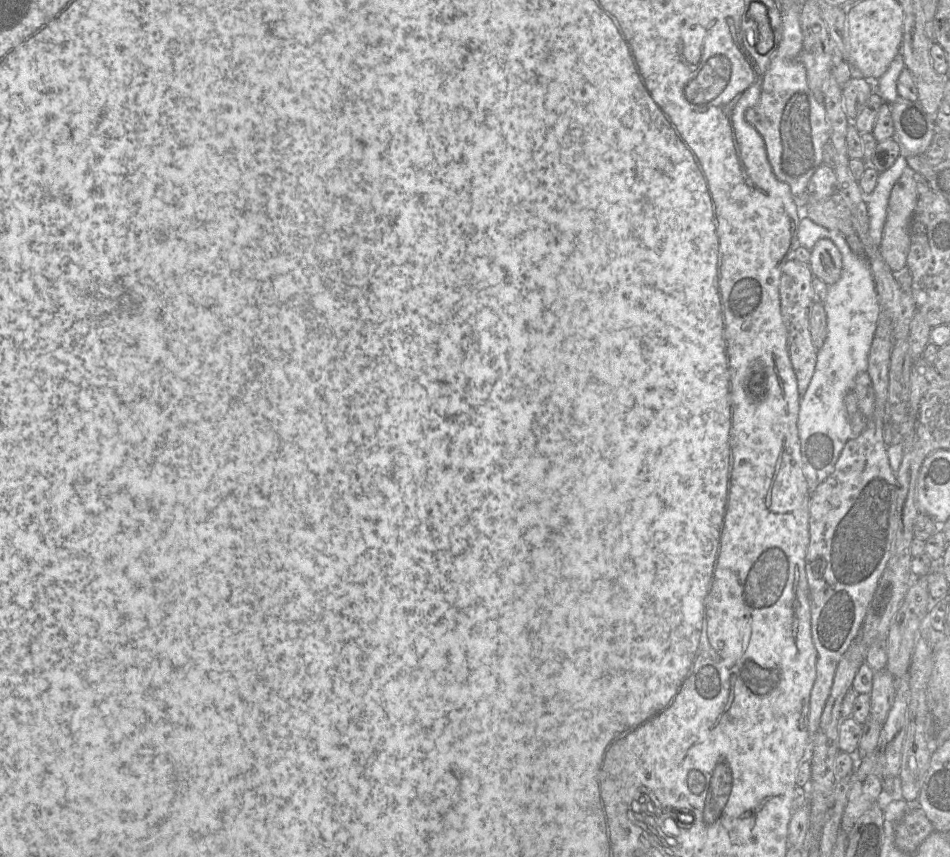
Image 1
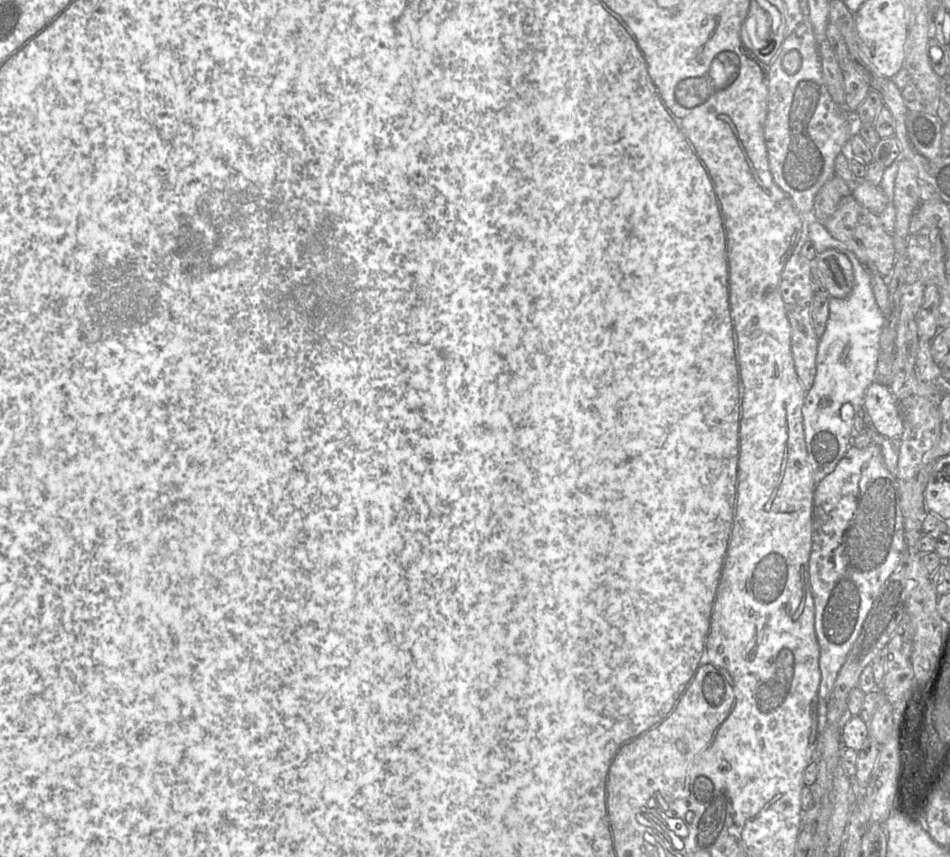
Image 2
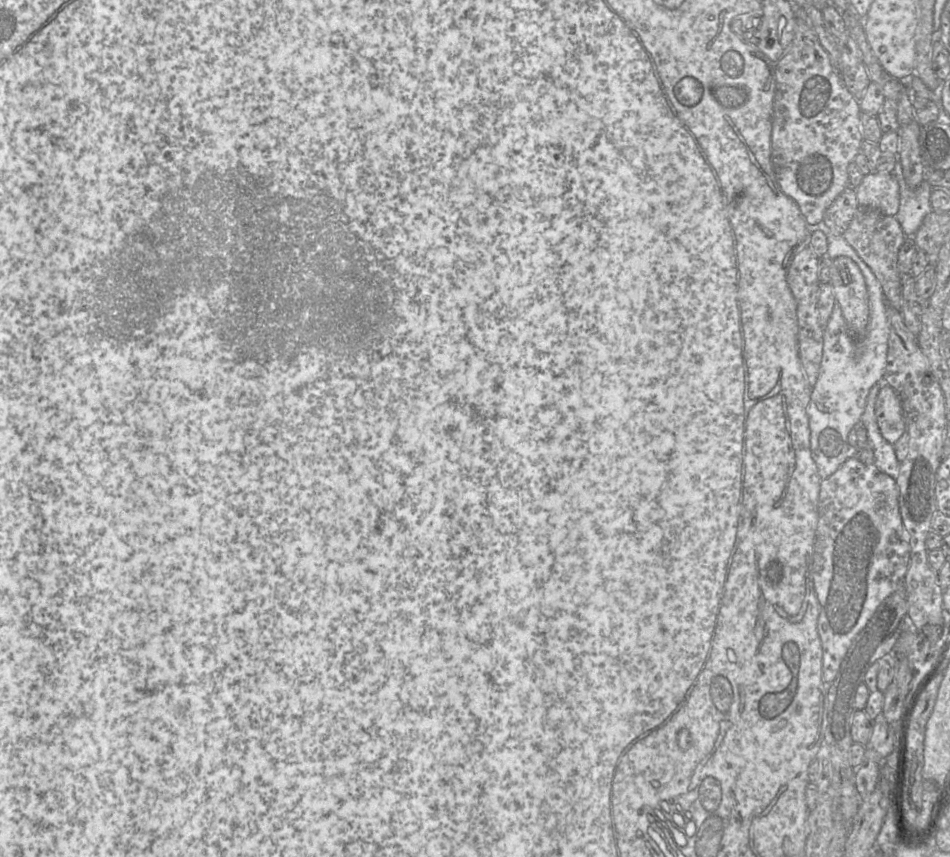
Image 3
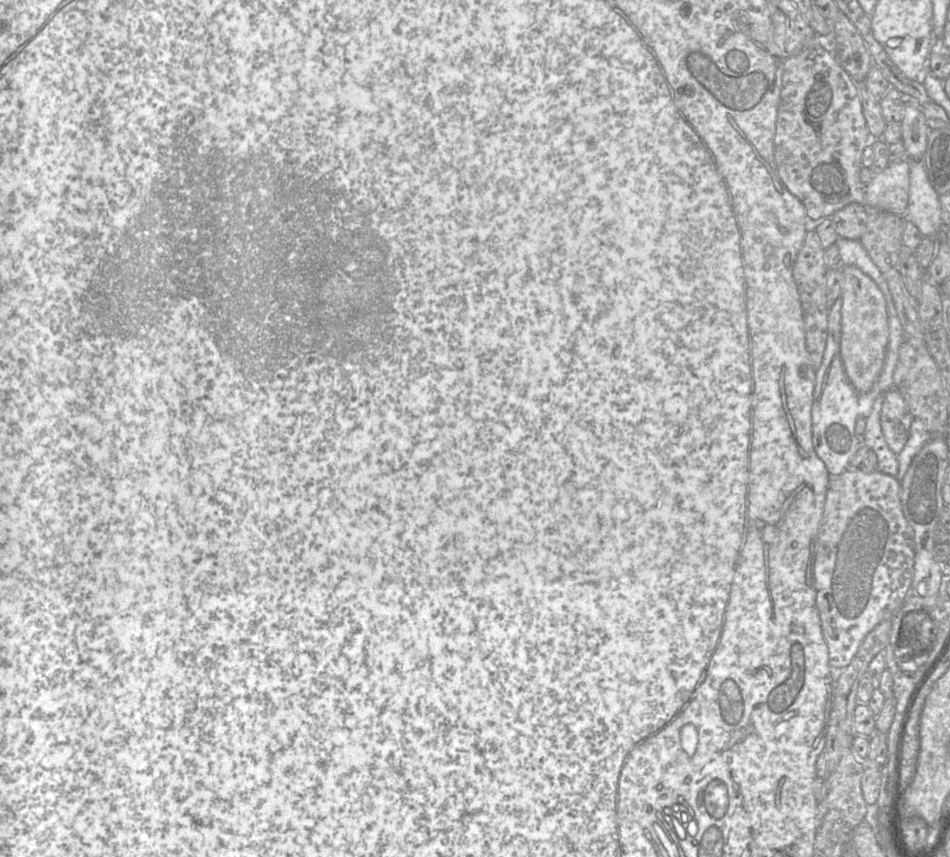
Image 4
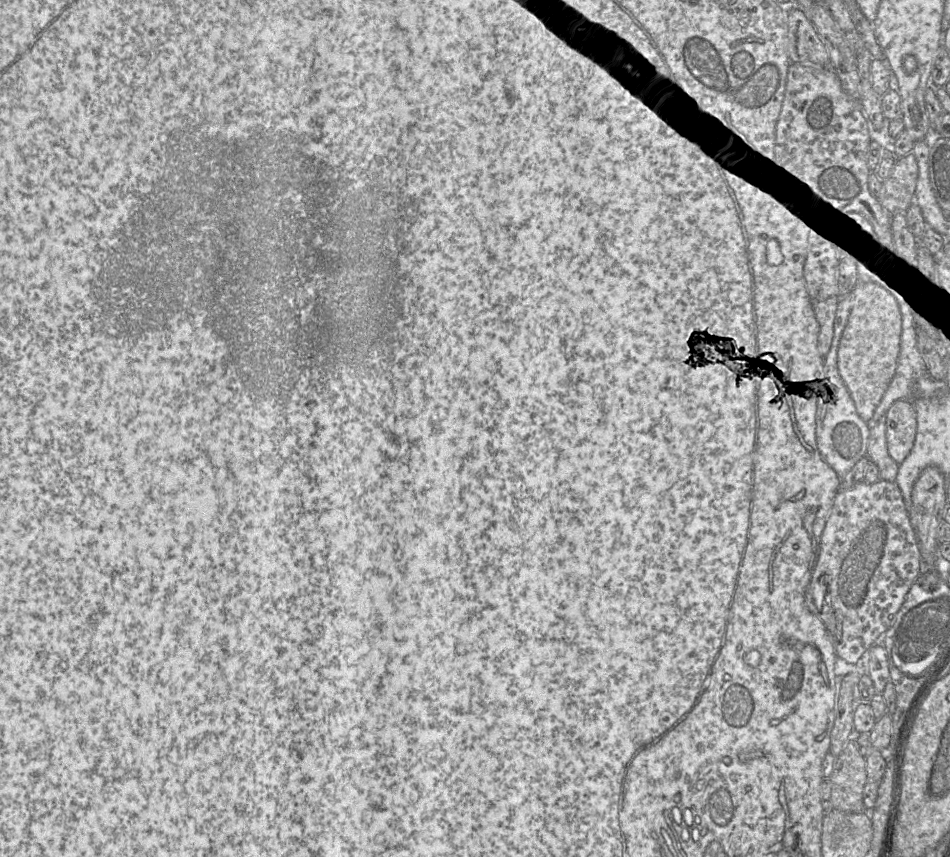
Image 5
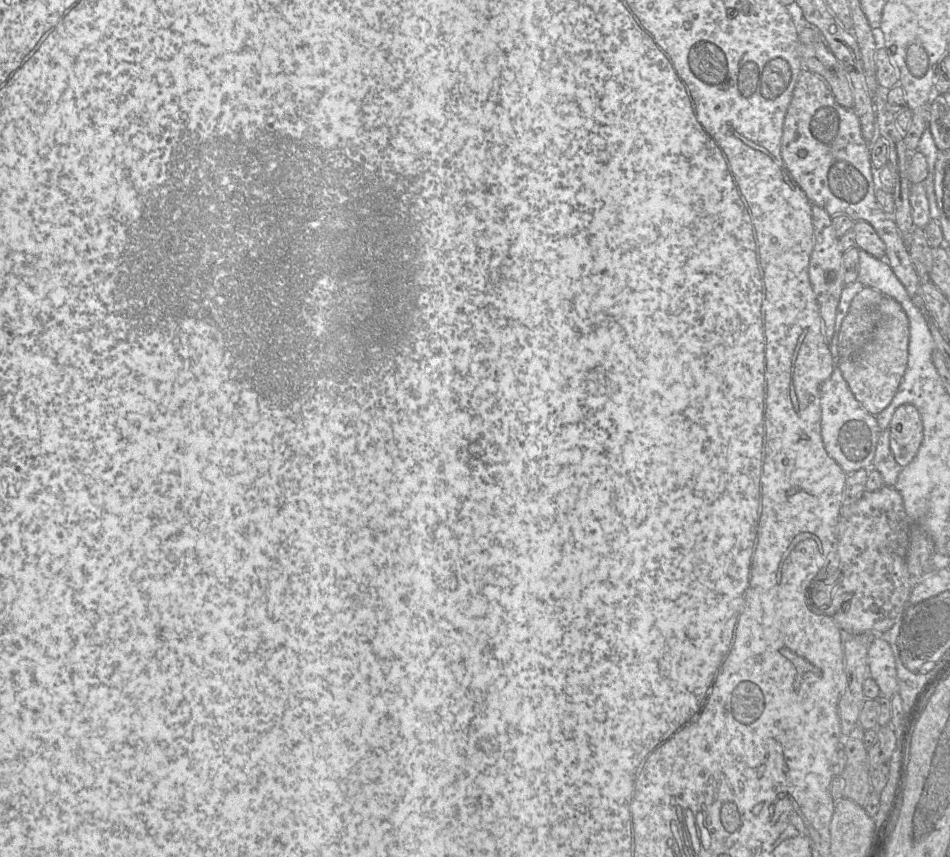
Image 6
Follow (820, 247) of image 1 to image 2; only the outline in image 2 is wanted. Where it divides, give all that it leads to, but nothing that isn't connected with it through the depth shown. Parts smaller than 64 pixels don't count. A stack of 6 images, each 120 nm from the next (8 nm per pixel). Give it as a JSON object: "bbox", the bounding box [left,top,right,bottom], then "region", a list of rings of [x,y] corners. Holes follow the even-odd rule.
{"bbox":[812,249,854,297],"region":[[[826,249],[817,253],[812,262],[813,269],[819,271],[820,279],[830,297],[847,297],[854,284],[854,273],[848,257],[836,250]]]}

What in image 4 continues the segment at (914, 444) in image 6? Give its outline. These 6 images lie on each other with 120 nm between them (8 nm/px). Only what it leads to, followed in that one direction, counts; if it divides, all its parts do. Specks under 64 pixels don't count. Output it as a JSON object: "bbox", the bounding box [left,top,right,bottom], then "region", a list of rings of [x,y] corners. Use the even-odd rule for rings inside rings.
{"bbox":[881,388,914,455],"region":[[[894,388],[883,395],[881,409],[881,427],[889,448],[898,455],[904,448],[914,417],[900,394]]]}

